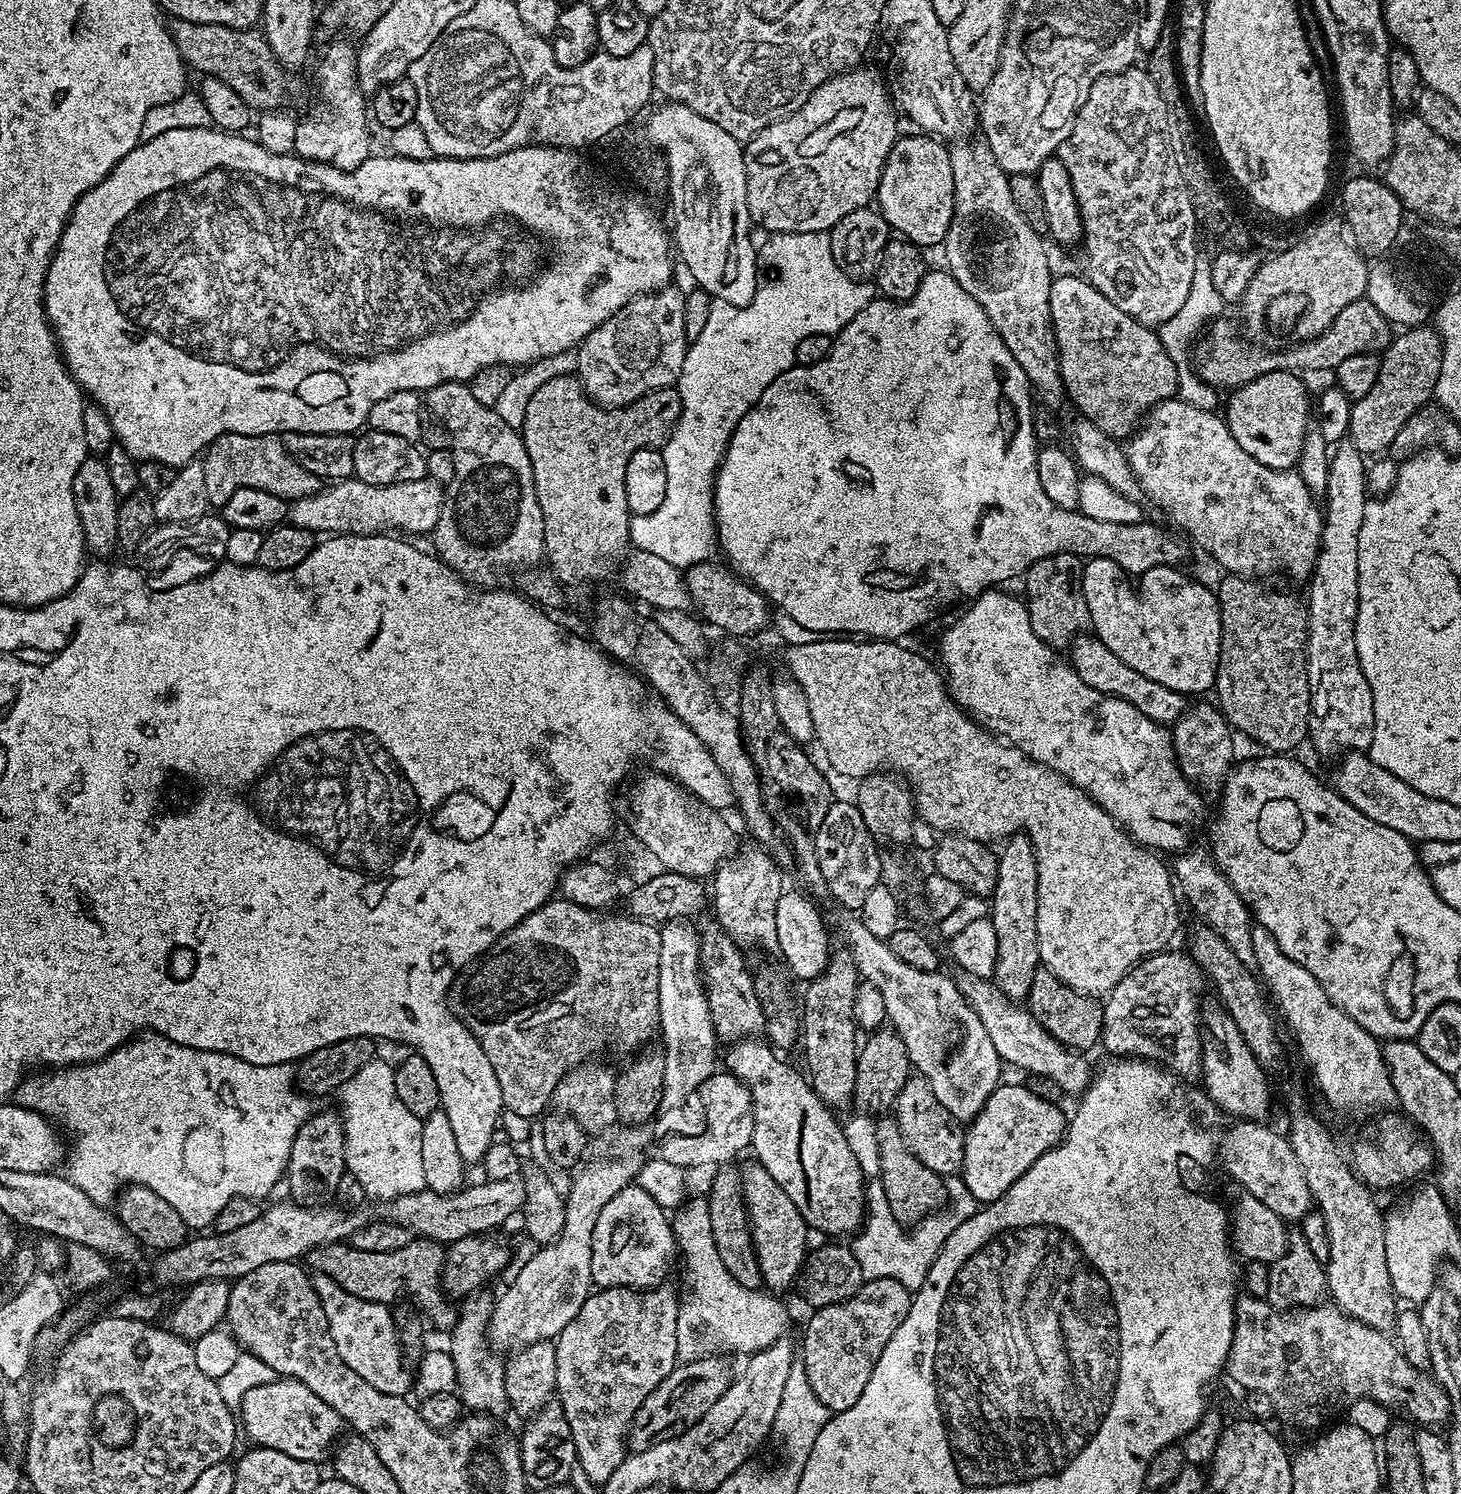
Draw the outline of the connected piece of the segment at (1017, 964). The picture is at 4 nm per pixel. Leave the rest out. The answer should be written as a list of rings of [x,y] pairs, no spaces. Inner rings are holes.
[[[1009,836],[998,852],[998,882],[990,897],[990,919],[998,937],[994,983],[1012,1002],[1027,1001],[1034,974],[1042,967],[1038,954],[1038,870],[1030,838]]]

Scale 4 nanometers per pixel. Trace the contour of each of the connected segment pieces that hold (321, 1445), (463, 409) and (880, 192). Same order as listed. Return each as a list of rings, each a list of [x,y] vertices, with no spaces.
[[[277,1378],[268,1384],[254,1386],[254,1390],[249,1390],[246,1398],[242,1398],[238,1420],[243,1435],[245,1432],[253,1445],[313,1462],[320,1462],[324,1455],[327,1457],[333,1451],[342,1429],[338,1413],[330,1410],[314,1390],[291,1378]]]
[[[448,380],[427,389],[426,408],[448,431],[454,458],[454,478],[446,486],[444,509],[436,529],[430,533],[435,555],[446,567],[453,568],[469,582],[478,582],[484,590],[491,590],[501,583],[500,568],[507,564],[517,564],[520,570],[539,565],[545,559],[544,523],[542,510],[536,501],[534,470],[530,466],[530,454],[526,454],[523,435],[507,425],[496,413],[495,407],[478,402],[469,385],[459,380]]]
[[[916,134],[920,136],[904,136],[901,135],[890,150],[890,154],[884,163],[882,170],[882,178],[878,182],[878,190],[876,191],[875,203],[878,205],[878,210],[884,216],[884,220],[888,223],[889,229],[893,233],[899,234],[903,239],[909,240],[911,244],[916,244],[922,250],[929,250],[935,246],[943,245],[946,234],[950,230],[950,222],[954,218],[954,170],[950,170],[950,154],[948,153],[949,145],[941,142],[937,137],[931,134]]]

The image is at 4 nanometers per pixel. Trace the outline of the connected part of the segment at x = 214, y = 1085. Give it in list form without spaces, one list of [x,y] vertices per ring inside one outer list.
[[[155,1034],[137,1035],[127,1044],[120,1045],[108,1056],[103,1056],[101,1060],[96,1060],[92,1064],[74,1064],[70,1068],[57,1068],[44,1075],[48,1076],[29,1075],[21,1080],[20,1087],[16,1089],[14,1096],[23,1108],[41,1112],[57,1125],[65,1124],[72,1131],[72,1144],[70,1140],[70,1147],[66,1152],[67,1180],[74,1186],[78,1186],[78,1190],[85,1192],[90,1199],[101,1206],[111,1205],[121,1189],[127,1185],[146,1186],[152,1192],[162,1196],[181,1215],[182,1222],[188,1230],[207,1229],[204,1227],[207,1224],[209,1227],[215,1221],[218,1210],[222,1210],[222,1206],[226,1206],[230,1198],[241,1196],[260,1202],[263,1201],[263,1196],[270,1195],[275,1190],[276,1183],[279,1180],[281,1183],[285,1179],[290,1146],[294,1146],[294,1134],[298,1134],[298,1130],[310,1115],[309,1097],[298,1091],[294,1083],[292,1064],[254,1066],[242,1058],[234,1058],[228,1052],[194,1050],[190,1046],[182,1046],[178,1042]]]

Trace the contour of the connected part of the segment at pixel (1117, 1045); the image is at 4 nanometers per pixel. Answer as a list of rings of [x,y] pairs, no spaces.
[[[1165,950],[1145,956],[1136,967],[1128,971],[1114,986],[1112,993],[1103,1001],[1104,1021],[1100,1031],[1100,1044],[1116,1058],[1135,1058],[1146,1060],[1166,1069],[1181,1081],[1196,1082],[1201,1079],[1206,1045],[1200,1041],[1202,1036],[1202,1004],[1196,1001],[1196,991],[1205,987],[1206,977],[1195,964],[1187,951]]]

